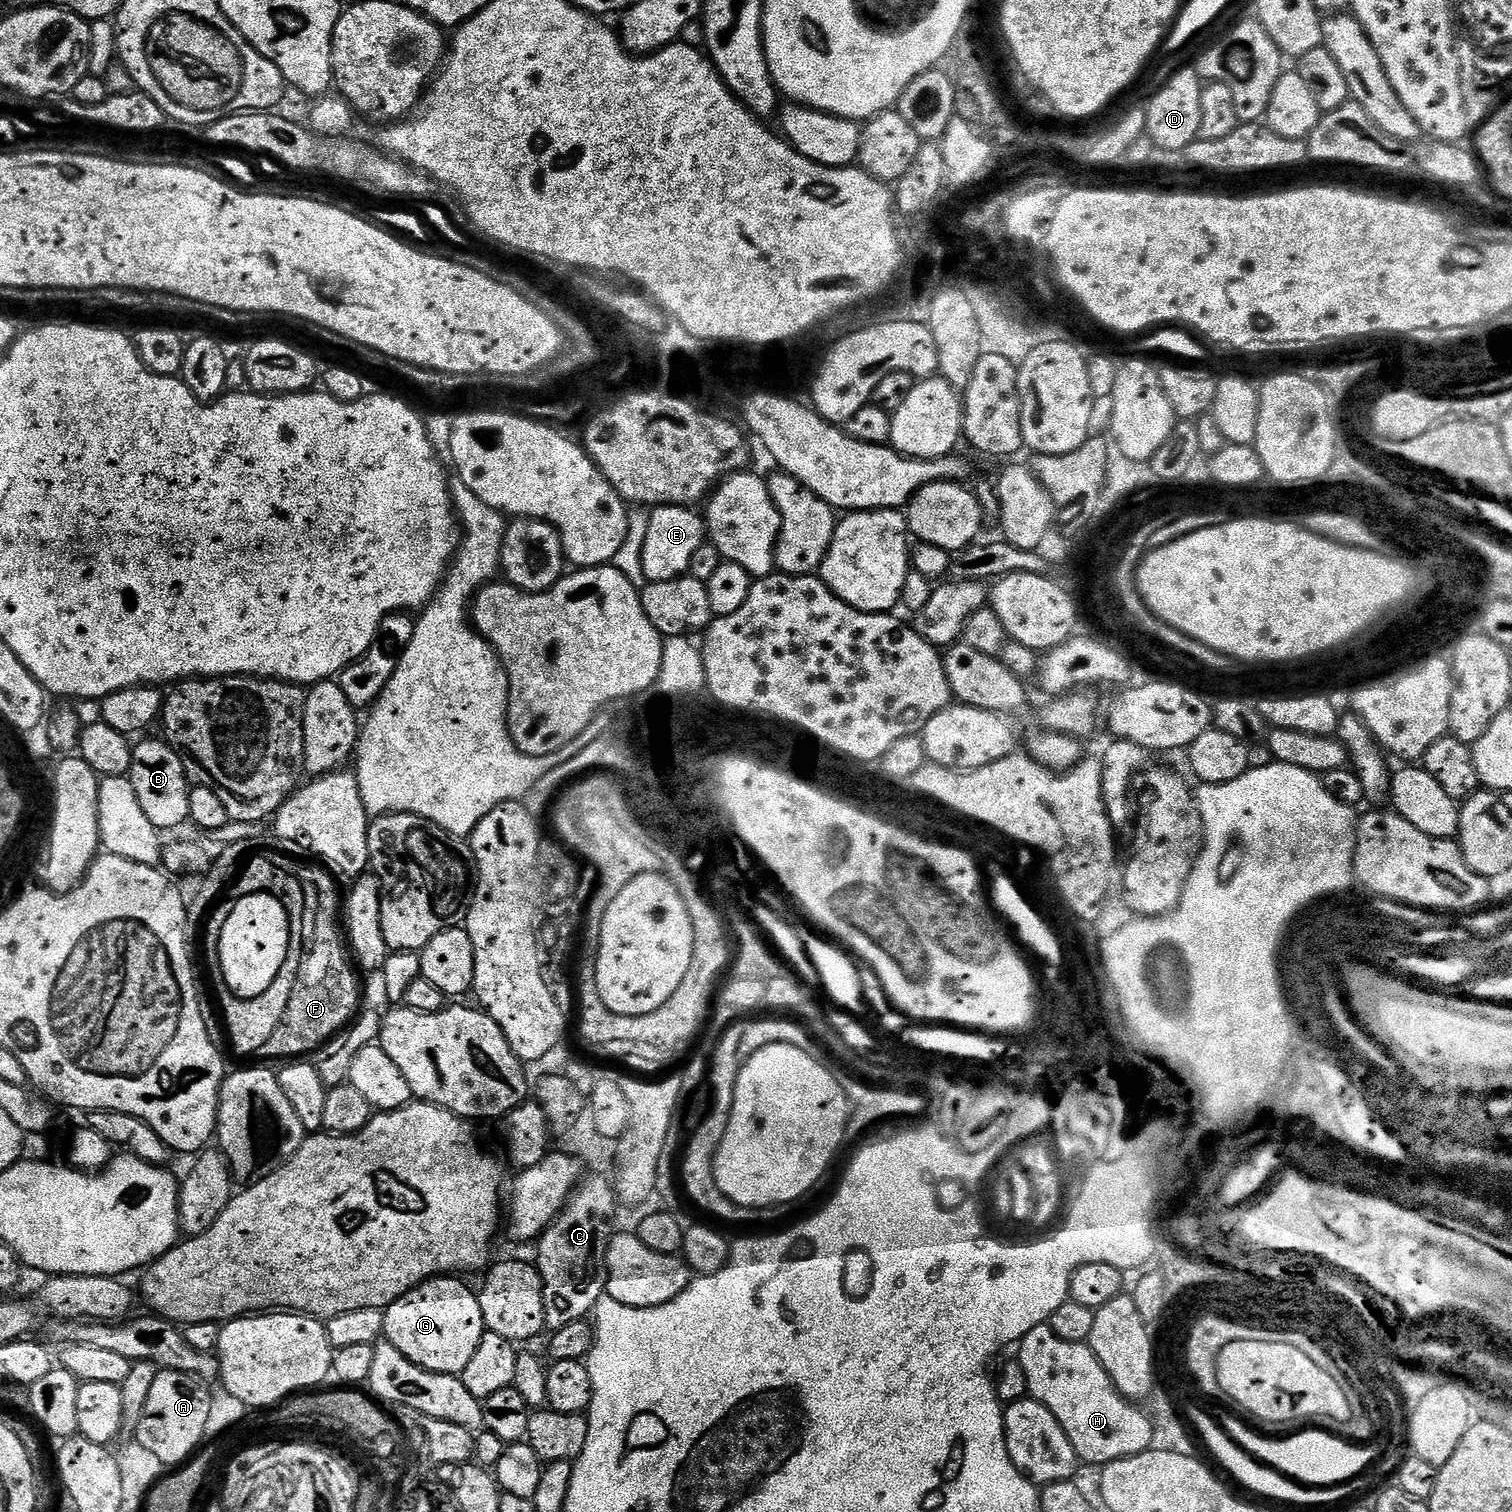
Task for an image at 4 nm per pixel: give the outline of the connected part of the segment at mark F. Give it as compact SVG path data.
M296 858L289 865L298 873L300 887L304 890L304 908L308 908L308 912L303 913L302 934L298 937L299 943L304 943L304 953L300 956L300 964L295 965L296 980L288 993L286 1014L282 1014L280 1025L260 1047L261 1057L303 1057L300 1056L303 1052L312 1052L319 1044L327 1045L357 1015L361 1007L360 988L356 985L353 965L338 923L338 896L336 900L336 888L331 880L333 877L323 867L307 868Z

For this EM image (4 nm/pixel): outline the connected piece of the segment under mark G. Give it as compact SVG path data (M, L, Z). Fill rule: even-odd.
M448 1274L426 1280L383 1309L383 1339L427 1372L460 1376L484 1337L486 1329L479 1295L460 1280L463 1279Z

